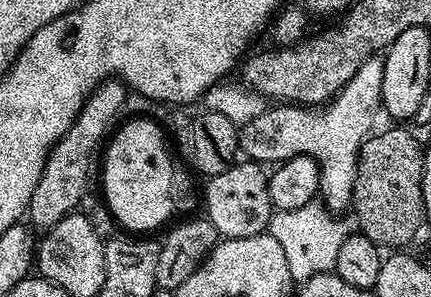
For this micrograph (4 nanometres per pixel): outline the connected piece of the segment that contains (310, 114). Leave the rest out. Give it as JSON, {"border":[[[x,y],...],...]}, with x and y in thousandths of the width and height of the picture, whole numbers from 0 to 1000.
{"border":[[[879,185],[858,192],[803,276],[803,290],[768,343],[745,364],[724,357],[622,357],[613,377],[555,434],[557,512],[578,542],[601,545],[613,559],[638,559],[684,525],[717,525],[738,545],[742,562],[742,643],[749,684],[763,714],[798,721],[817,694],[817,643],[831,586],[831,545],[835,542],[835,498],[856,458],[865,455],[875,428],[872,387],[886,377],[886,263],[891,259],[891,209]]]}

